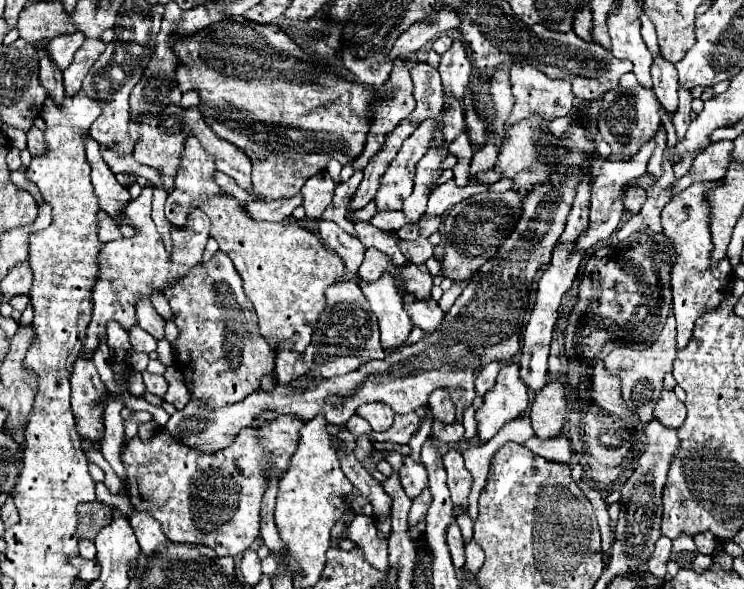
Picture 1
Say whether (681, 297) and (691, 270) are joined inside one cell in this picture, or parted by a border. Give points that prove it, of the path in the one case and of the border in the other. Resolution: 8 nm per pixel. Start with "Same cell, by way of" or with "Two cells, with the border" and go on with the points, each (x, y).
Same cell, by way of (688, 284)

